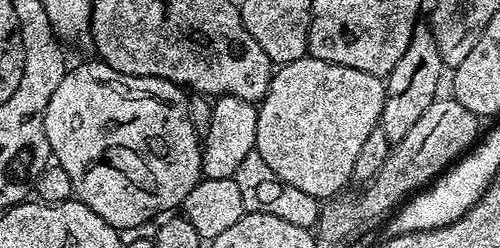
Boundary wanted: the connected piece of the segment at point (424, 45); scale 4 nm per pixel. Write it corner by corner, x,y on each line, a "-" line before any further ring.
424,24
417,25
402,60
398,60
398,64
394,64
394,68
386,75
384,107
379,127
390,143
401,142
406,132
410,132
410,128
418,124
422,112
426,112
426,108
430,108
430,104
437,101
436,89
440,86
440,73
445,73
445,70
431,29

